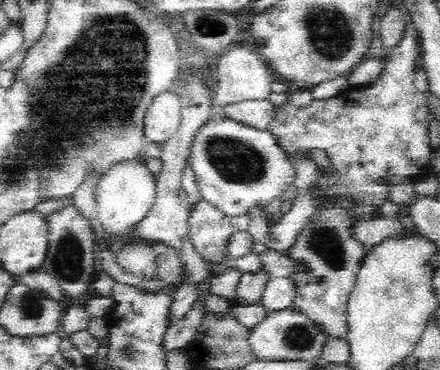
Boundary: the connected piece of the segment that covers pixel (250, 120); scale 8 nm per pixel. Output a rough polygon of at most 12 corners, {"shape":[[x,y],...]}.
{"shape":[[268,99],[221,105],[229,119],[260,130],[275,115]]}

